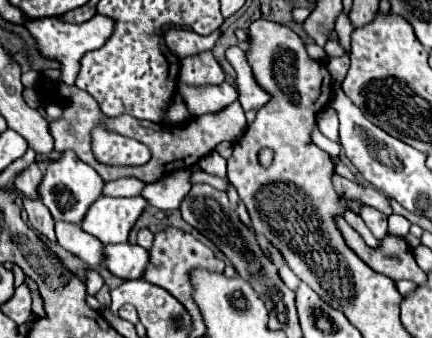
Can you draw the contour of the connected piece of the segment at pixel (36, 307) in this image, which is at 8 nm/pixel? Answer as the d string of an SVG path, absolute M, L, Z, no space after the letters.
M27 277L24 279L24 282L27 282L30 285L30 289L32 292L32 311L37 314L39 317L45 317L45 310L43 308L43 301L38 293L38 289L36 285L34 286L34 283Z

